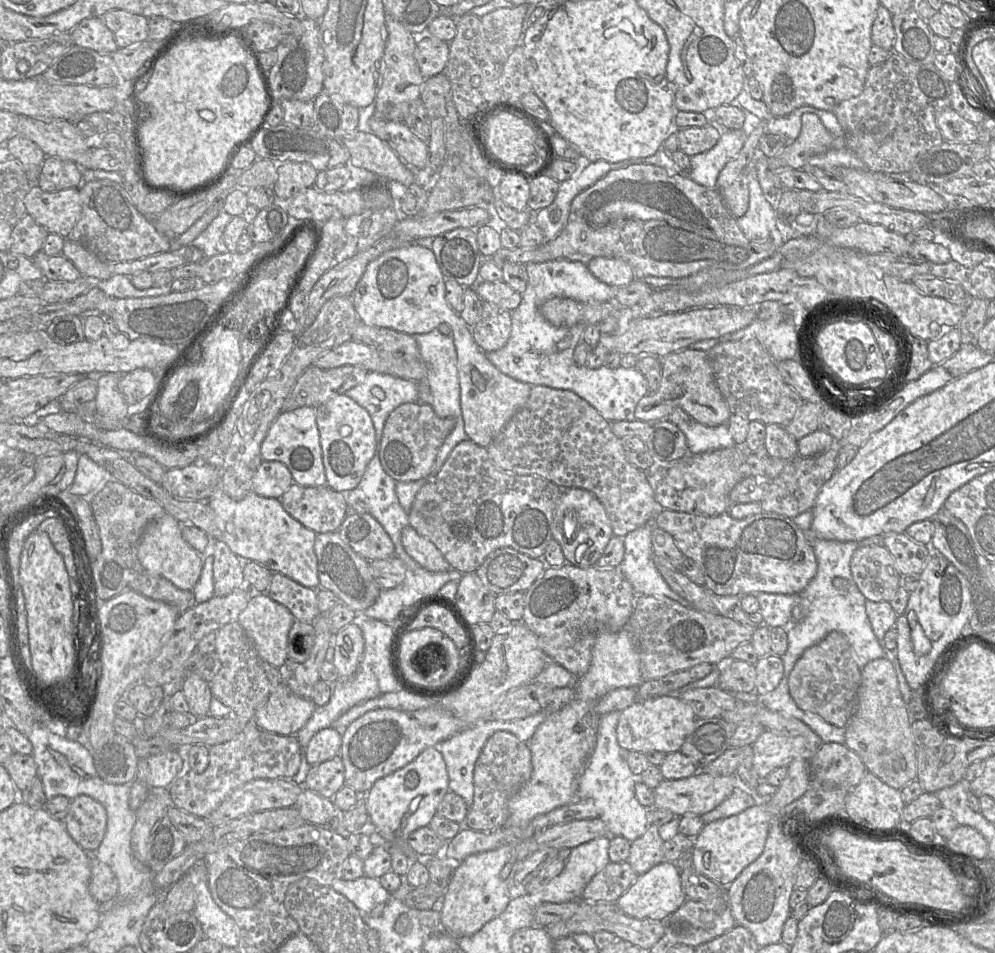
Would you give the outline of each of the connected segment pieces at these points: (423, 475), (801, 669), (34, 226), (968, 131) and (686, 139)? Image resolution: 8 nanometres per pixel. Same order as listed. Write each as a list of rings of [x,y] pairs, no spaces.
[[[413,402],[398,406],[386,419],[382,433],[380,462],[384,471],[396,482],[427,479],[440,446],[455,424],[455,418],[440,418],[427,403]]]
[[[832,631],[818,644],[806,649],[797,660],[788,677],[789,693],[801,710],[817,714],[836,727],[845,728],[856,711],[860,670],[846,636]]]
[[[26,213],[22,219],[13,226],[9,252],[32,259],[36,253],[42,250],[48,234],[44,227],[37,224],[34,219]]]
[[[951,107],[937,113],[936,123],[945,141],[973,143],[978,139],[979,126],[961,117]]]
[[[716,123],[678,129],[679,150],[689,157],[708,151],[716,145],[721,132]]]

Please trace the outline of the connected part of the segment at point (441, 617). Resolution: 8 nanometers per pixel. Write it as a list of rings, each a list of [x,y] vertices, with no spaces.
[[[431,605],[424,609],[412,622],[410,628],[435,628],[446,634],[456,645],[458,650],[466,645],[464,630],[455,621],[451,613],[445,608]]]

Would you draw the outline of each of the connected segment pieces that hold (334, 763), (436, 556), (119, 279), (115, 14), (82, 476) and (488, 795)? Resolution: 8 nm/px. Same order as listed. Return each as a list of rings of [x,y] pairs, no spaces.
[[[340,755],[311,766],[303,784],[304,789],[332,799],[345,785],[345,768]]]
[[[410,525],[403,529],[401,542],[407,554],[427,571],[444,572],[450,569],[436,546]]]
[[[114,274],[106,280],[94,280],[94,285],[100,288],[107,296],[115,298],[144,298],[157,297],[169,294],[171,285],[137,289],[131,281],[131,277],[124,274]]]
[[[110,10],[102,16],[115,37],[118,48],[125,48],[148,39],[148,18],[126,10]]]
[[[79,454],[75,478],[68,491],[80,497],[88,497],[90,501],[90,497],[111,479],[112,477],[104,467],[87,455]]]
[[[507,731],[495,732],[487,740],[475,764],[474,800],[464,827],[484,832],[503,827],[509,815],[509,800],[530,780],[532,770],[532,755],[528,742],[521,742]]]

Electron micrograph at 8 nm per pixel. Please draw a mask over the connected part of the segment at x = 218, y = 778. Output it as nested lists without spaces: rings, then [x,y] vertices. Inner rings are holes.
[[[247,721],[243,730],[232,740],[209,746],[209,763],[202,773],[190,769],[180,775],[169,786],[172,804],[197,817],[207,819],[209,815],[238,787],[254,779],[293,779],[301,765],[302,748],[296,735],[280,736],[259,729],[256,724]]]

